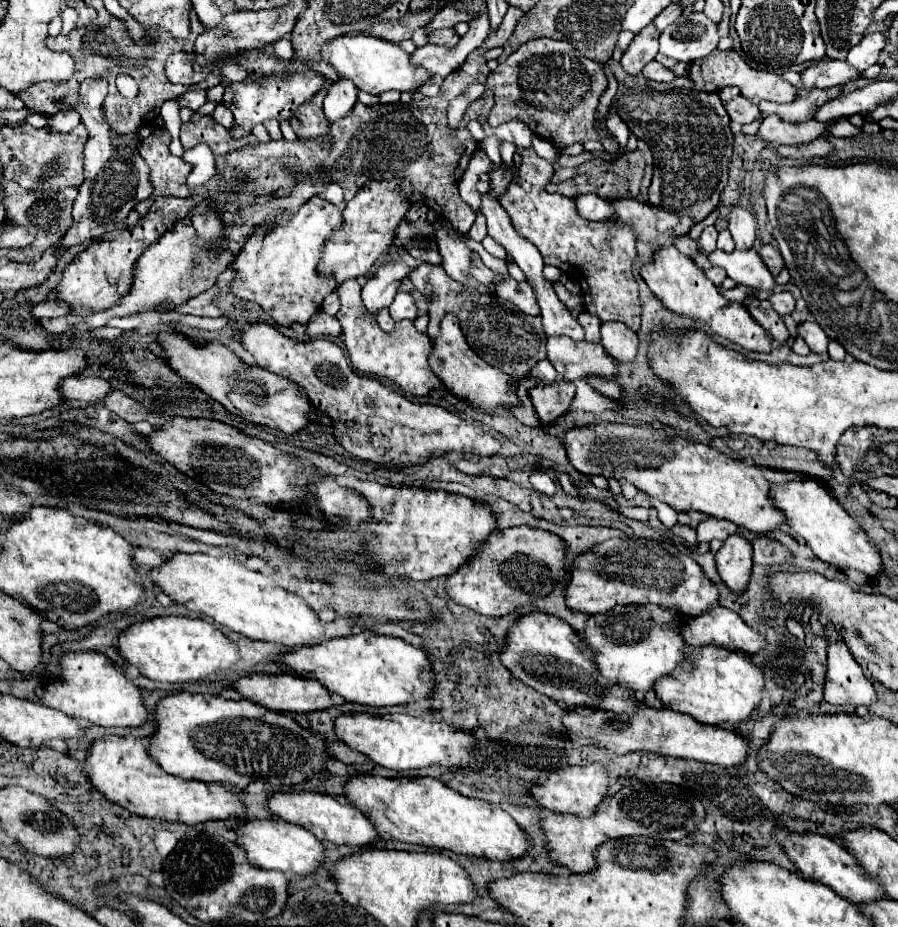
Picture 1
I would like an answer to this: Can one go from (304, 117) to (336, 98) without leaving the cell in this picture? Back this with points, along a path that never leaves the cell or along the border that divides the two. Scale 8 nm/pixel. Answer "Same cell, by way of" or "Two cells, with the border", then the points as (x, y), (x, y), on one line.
Two cells, with the border (330, 123), (328, 122), (328, 119), (325, 117), (323, 111), (323, 101), (326, 97), (326, 94), (328, 93), (329, 87), (332, 86), (333, 82)

